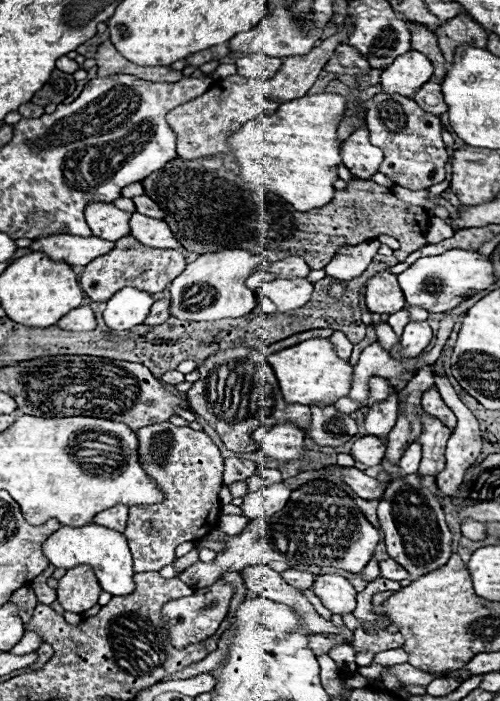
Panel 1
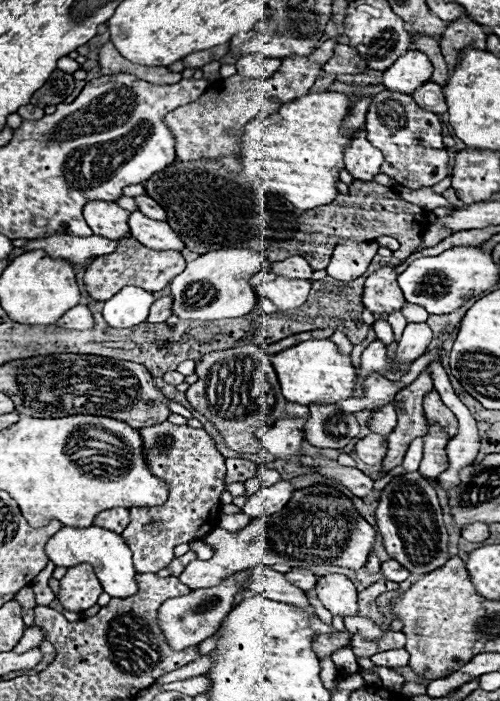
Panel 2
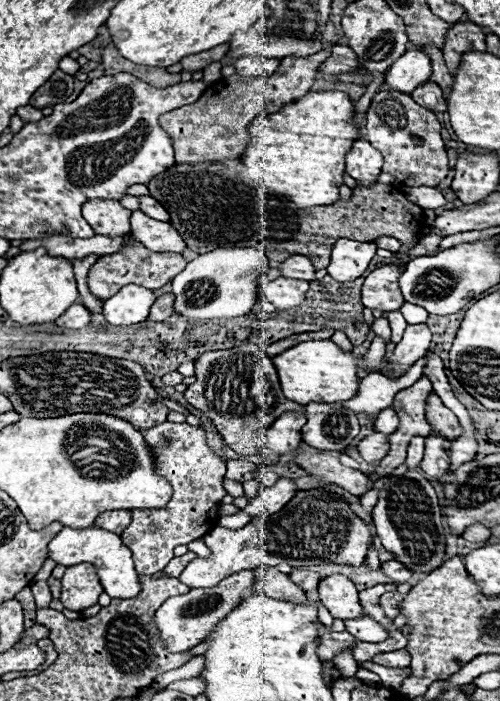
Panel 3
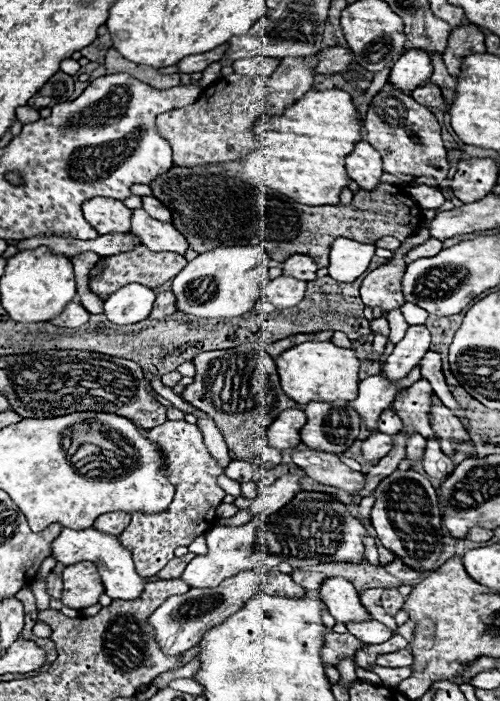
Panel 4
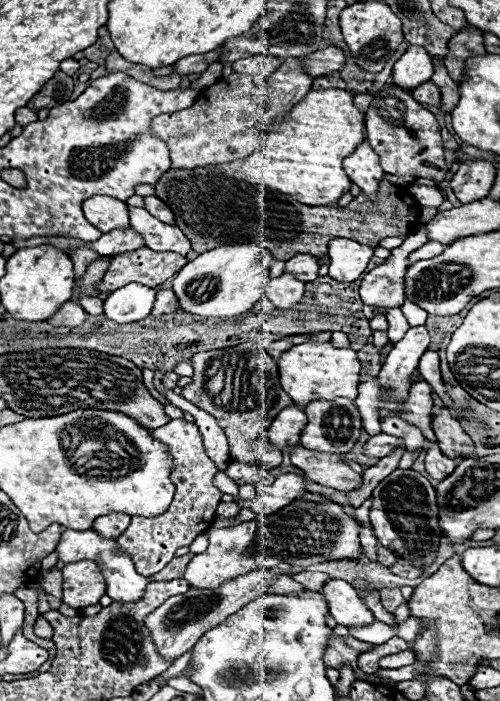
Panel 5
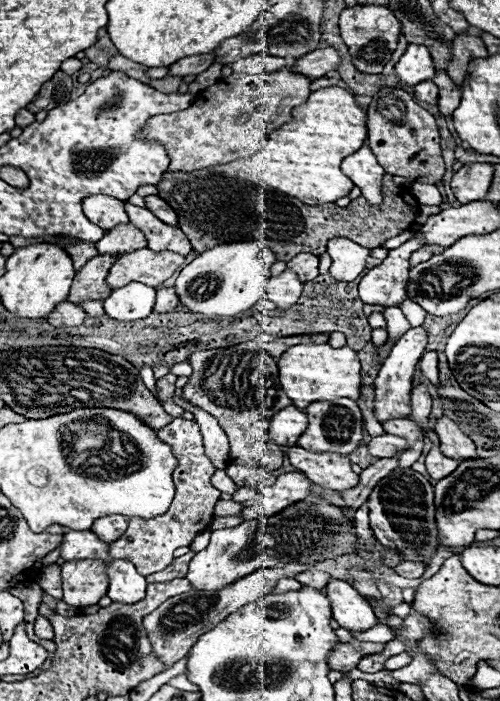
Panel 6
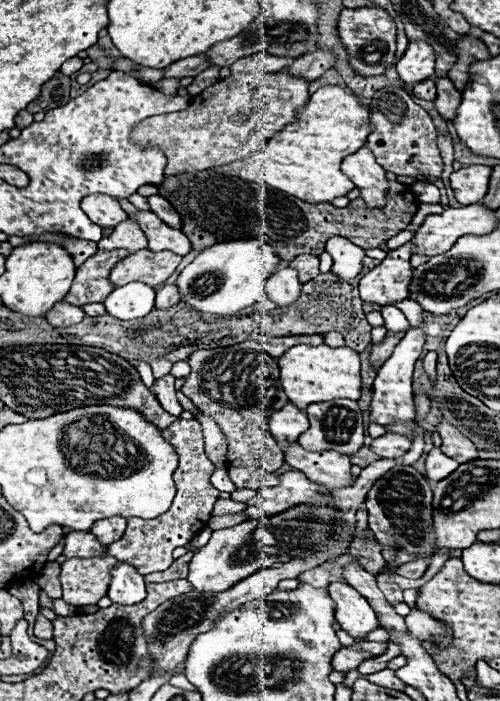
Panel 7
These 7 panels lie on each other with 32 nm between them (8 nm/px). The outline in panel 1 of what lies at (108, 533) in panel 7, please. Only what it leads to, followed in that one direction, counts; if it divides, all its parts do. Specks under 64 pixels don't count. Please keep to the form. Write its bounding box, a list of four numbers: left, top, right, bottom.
[94,504,128,532]

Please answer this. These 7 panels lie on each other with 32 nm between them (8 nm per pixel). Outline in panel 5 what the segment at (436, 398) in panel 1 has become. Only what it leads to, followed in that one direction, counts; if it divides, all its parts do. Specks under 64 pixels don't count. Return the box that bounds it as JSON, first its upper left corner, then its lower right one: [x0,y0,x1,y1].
[432,408,474,456]

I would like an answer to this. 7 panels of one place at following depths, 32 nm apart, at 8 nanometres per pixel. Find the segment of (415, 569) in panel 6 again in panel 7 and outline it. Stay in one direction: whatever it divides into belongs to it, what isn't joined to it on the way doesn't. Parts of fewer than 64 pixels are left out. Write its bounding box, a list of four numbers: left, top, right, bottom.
[396,560,428,578]

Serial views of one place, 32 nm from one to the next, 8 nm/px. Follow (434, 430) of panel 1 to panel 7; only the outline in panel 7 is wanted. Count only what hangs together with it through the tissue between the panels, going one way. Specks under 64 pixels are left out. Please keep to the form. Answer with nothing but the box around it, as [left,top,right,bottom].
[426,448,458,482]

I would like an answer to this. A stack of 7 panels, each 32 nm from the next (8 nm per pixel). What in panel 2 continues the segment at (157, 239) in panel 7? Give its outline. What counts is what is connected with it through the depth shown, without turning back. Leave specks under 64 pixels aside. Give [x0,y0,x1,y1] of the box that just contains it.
[130,212,184,250]

